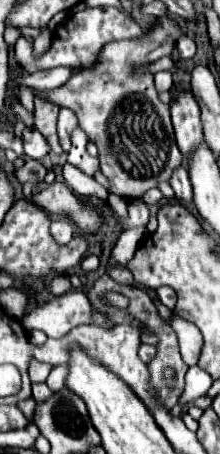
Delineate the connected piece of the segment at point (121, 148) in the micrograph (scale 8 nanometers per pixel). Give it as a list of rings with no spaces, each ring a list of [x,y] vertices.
[[[159,16],[157,22],[153,24],[151,32],[147,32],[143,36],[143,40],[115,40],[111,44],[105,44],[101,48],[95,64],[91,68],[75,72],[63,88],[57,88],[55,92],[37,92],[35,90],[35,94],[51,96],[51,100],[55,100],[55,104],[71,108],[77,114],[79,126],[89,136],[89,140],[95,142],[95,146],[99,150],[101,172],[111,180],[113,194],[119,194],[125,198],[139,196],[139,194],[147,192],[149,188],[155,188],[159,182],[167,182],[171,178],[171,172],[177,166],[181,166],[181,162],[183,162],[183,154],[179,152],[175,136],[173,136],[169,106],[159,100],[157,90],[153,86],[153,76],[131,76],[131,68],[135,64],[155,62],[157,58],[171,54],[179,36],[181,36],[179,24],[171,16]]]

